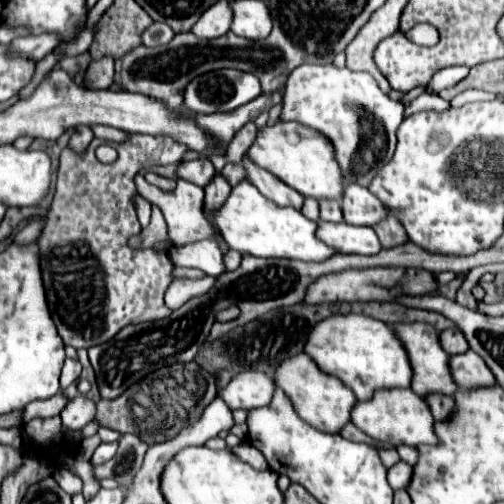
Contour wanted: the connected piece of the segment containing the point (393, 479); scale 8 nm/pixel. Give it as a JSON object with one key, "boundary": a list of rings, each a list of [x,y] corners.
{"boundary":[[[398,462],[388,470],[388,482],[392,490],[406,490],[412,480],[412,468],[406,462]]]}

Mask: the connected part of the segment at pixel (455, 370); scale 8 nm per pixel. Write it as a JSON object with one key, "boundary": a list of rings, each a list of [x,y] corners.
{"boundary":[[[472,350],[458,356],[450,356],[450,368],[452,378],[464,390],[490,388],[492,384],[496,384],[496,378],[492,376],[492,370],[488,370],[488,364],[484,364],[484,360]]]}

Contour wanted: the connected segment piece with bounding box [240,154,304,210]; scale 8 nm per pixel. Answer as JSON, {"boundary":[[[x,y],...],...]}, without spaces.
{"boundary":[[[242,156],[242,168],[246,172],[246,180],[250,184],[254,184],[266,198],[270,198],[272,202],[280,204],[280,206],[292,206],[296,210],[302,208],[304,196],[298,194],[296,190],[292,190],[288,184],[284,184],[280,178],[272,176],[268,170],[260,168],[258,164],[252,164],[252,160],[248,160],[248,156]]]}

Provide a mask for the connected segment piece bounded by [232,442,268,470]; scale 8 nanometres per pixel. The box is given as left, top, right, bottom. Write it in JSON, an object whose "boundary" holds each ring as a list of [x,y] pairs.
{"boundary":[[[248,442],[234,446],[234,448],[232,448],[232,452],[234,452],[234,454],[236,454],[240,460],[248,462],[250,466],[254,466],[254,468],[258,468],[258,470],[268,468],[268,464],[266,464],[264,456],[262,456],[262,454],[260,454],[256,448],[252,448]]]}

